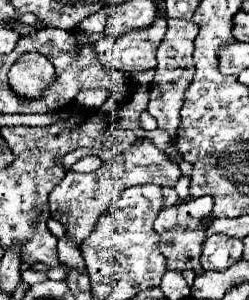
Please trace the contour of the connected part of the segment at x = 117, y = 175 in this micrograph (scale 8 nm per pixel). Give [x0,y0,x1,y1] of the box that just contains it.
[49,139,181,243]

